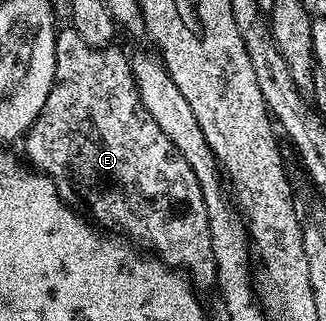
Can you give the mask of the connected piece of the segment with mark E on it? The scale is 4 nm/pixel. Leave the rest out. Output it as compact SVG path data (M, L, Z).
M70 36L67 42L63 41L61 43L59 52L56 55L54 87L50 89L48 100L44 100L44 108L38 113L38 119L30 125L29 130L27 130L24 135L26 154L30 157L30 159L28 159L29 165L37 170L39 174L46 175L46 177L54 182L54 187L58 189L59 198L61 198L66 205L81 208L95 223L101 224L103 227L114 228L110 226L119 226L119 228L123 230L119 231L121 231L131 243L145 248L153 257L157 258L159 262L165 262L167 266L173 266L174 269L185 272L195 287L213 287L218 280L216 276L216 260L212 252L210 217L208 216L208 208L204 204L204 196L200 192L200 184L194 179L194 173L188 163L181 160L166 162L166 154L162 149L167 149L168 143L166 139L159 134L158 125L152 120L152 116L148 116L148 112L140 100L129 65L122 63L121 66L121 64L118 63L117 56L109 54L110 52L111 51L106 48L94 49L90 46L86 46L85 43L79 41L78 38L74 36Z

